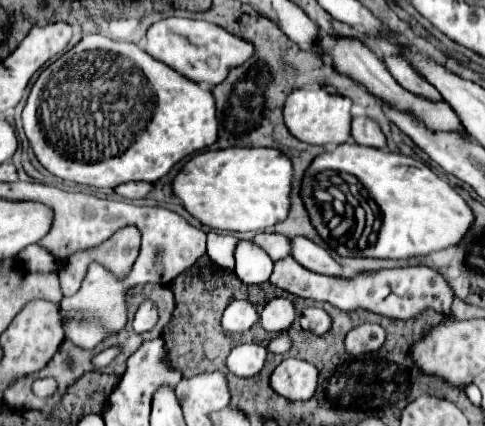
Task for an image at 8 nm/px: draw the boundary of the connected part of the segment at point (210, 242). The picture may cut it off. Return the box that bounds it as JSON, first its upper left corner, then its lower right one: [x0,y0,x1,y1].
[206,232,238,270]

